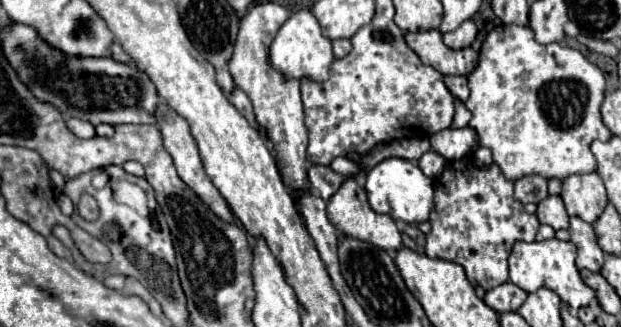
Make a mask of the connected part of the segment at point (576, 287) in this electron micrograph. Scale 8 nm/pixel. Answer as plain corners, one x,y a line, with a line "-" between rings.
549,239
549,241
533,241
533,243
517,243
509,255
509,281
521,287
527,293
533,293
541,287
547,287
559,295
559,299
573,309
589,305
593,297
593,289
589,289
581,277
579,269
575,267
575,255
577,249
571,241
559,241
559,239

